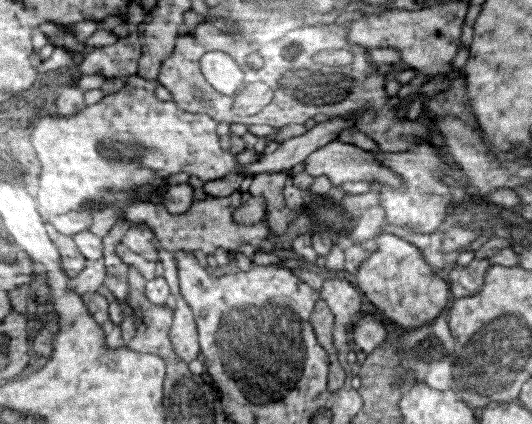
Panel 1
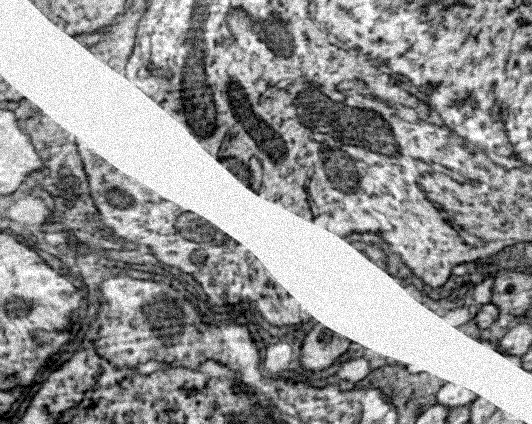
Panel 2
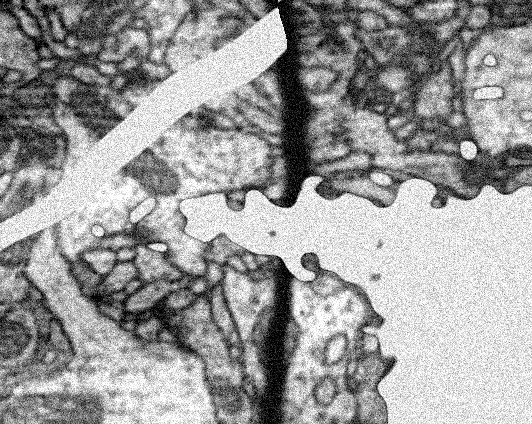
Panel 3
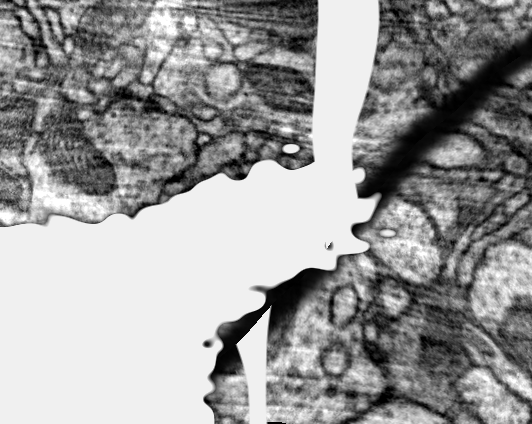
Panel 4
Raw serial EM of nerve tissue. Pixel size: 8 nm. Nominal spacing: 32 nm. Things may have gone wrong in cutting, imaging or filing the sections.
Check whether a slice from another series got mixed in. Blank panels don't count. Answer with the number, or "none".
2

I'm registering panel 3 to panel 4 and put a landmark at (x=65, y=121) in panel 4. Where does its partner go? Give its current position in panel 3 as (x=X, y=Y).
(x=87, y=95)

